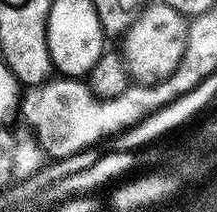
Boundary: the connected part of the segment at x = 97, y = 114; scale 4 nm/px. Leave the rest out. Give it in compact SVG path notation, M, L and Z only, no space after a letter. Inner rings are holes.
M55 76L42 86L32 86L22 91L21 118L27 121L28 128L35 133L40 148L49 156L47 158L58 160L78 155L110 134L121 134L153 112L165 108L165 104L169 104L171 100L164 82L155 86L131 84L125 92L121 92L121 96L101 99L92 93L86 81Z

